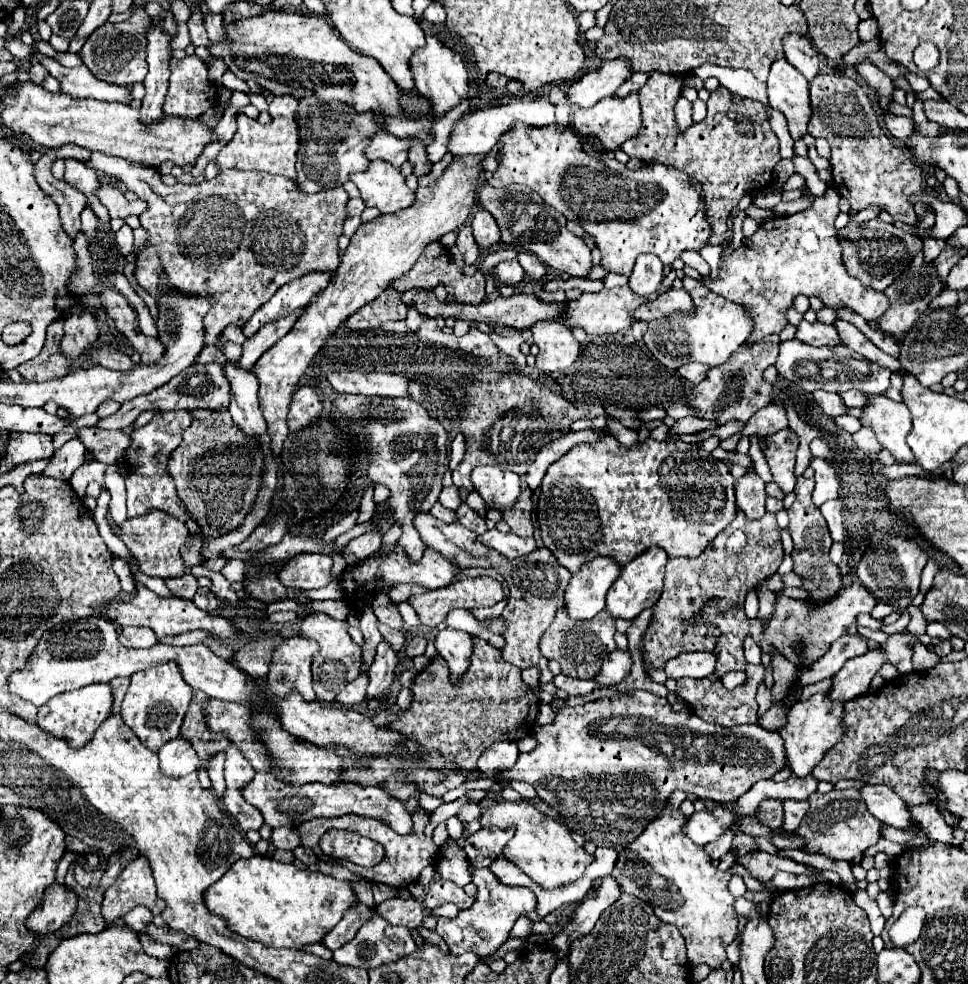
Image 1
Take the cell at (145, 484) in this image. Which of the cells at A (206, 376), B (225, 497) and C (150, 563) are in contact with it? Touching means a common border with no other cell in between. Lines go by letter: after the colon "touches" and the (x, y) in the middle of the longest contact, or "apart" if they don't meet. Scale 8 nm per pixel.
A: touches (174, 409)
B: touches (169, 471)
C: touches (160, 510)

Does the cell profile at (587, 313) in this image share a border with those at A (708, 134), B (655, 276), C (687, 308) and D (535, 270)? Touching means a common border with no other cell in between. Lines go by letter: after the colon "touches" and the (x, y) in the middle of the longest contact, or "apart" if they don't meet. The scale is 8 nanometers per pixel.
A: apart
B: touches (636, 292)
C: touches (636, 308)
D: apart

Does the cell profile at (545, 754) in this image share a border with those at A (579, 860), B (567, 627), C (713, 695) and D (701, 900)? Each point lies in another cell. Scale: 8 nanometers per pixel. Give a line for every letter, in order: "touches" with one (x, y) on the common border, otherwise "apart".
A: touches (565, 825)
B: apart
C: touches (718, 724)
D: touches (643, 830)

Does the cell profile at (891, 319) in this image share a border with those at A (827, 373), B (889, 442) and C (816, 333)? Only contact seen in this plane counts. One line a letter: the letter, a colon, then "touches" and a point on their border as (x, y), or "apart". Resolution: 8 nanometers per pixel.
A: apart
B: apart
C: apart

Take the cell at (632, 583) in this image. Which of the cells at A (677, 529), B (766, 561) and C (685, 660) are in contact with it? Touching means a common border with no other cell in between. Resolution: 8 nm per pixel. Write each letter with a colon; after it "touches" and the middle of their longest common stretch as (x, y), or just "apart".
A: touches (646, 550)
B: touches (662, 583)
C: apart

